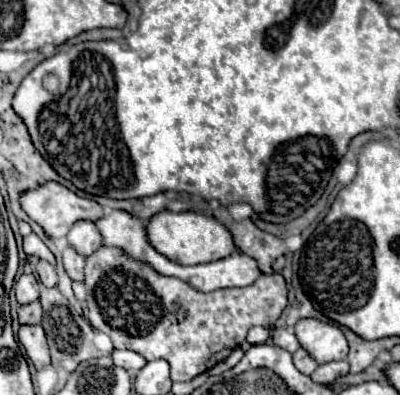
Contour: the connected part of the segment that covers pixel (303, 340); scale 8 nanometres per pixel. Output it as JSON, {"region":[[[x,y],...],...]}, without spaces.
{"region":[[[304,318],[296,324],[296,336],[302,348],[306,348],[318,364],[344,360],[348,356],[348,342],[336,324],[320,322],[316,318]]]}

